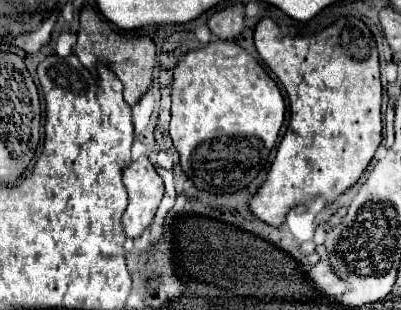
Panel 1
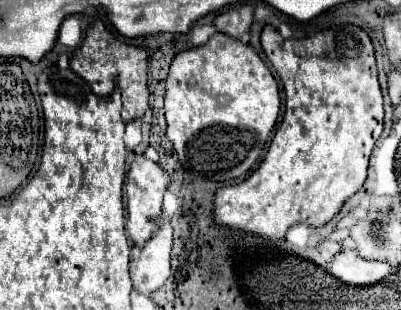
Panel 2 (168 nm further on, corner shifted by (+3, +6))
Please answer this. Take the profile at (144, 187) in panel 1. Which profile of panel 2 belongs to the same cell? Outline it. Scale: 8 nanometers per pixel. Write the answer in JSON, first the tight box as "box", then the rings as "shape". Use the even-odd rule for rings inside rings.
{"box":[125,156,169,246],"shape":[[[137,156],[133,160],[133,164],[127,172],[127,180],[125,180],[125,194],[127,194],[127,224],[125,224],[125,228],[127,228],[127,234],[133,244],[143,246],[157,230],[161,200],[167,190],[167,184],[169,184],[169,176],[159,164],[147,160],[145,156]]]}

